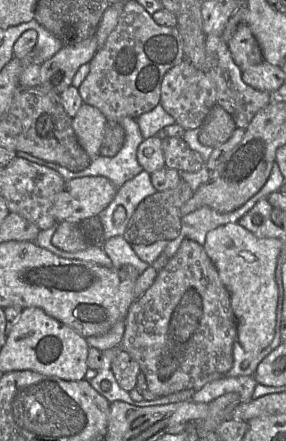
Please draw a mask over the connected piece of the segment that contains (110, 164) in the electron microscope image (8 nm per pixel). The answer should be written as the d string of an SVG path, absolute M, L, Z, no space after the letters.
M125 117L119 124L125 130L125 142L122 149L113 157L99 155L84 170L72 172L56 163L48 162L25 152L17 152L18 157L39 165L47 166L58 172L65 180L87 176L104 176L119 189L126 181L144 170L137 161L137 148L144 140L136 119Z

